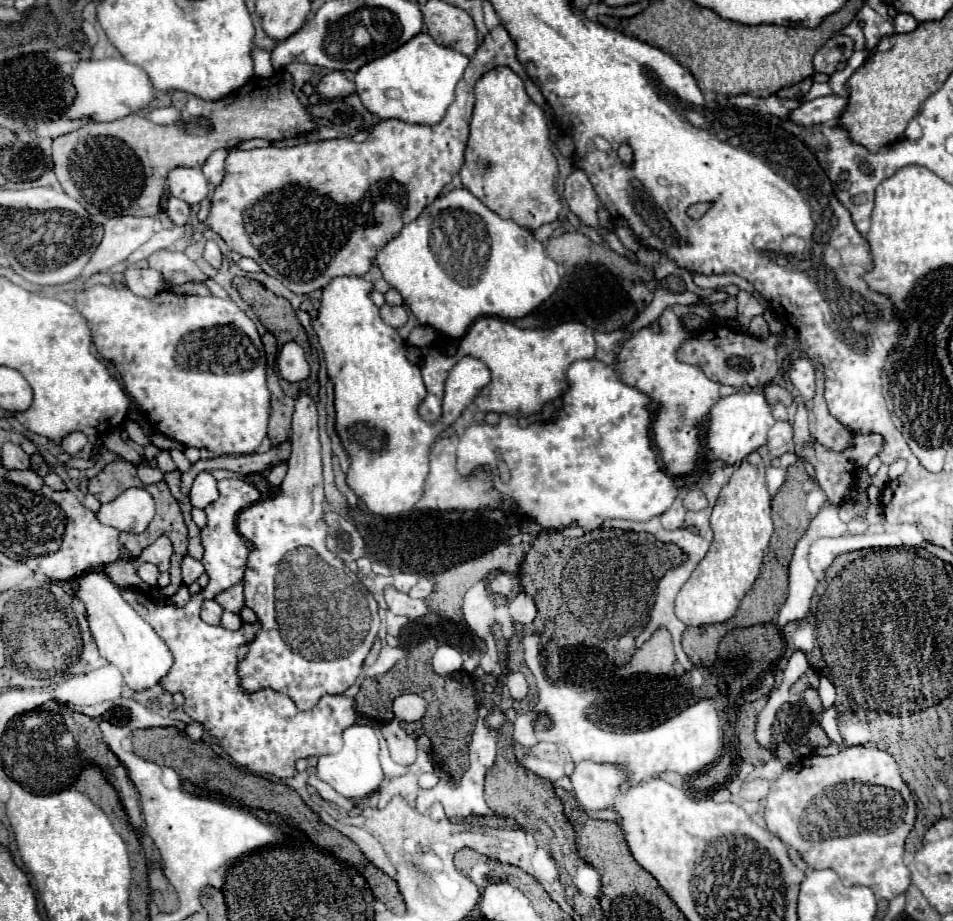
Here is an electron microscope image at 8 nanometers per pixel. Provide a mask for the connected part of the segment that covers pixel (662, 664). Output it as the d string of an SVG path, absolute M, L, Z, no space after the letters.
M658 628L650 640L646 640L632 656L632 660L622 668L626 676L630 674L674 674L674 648L672 638L666 628Z

